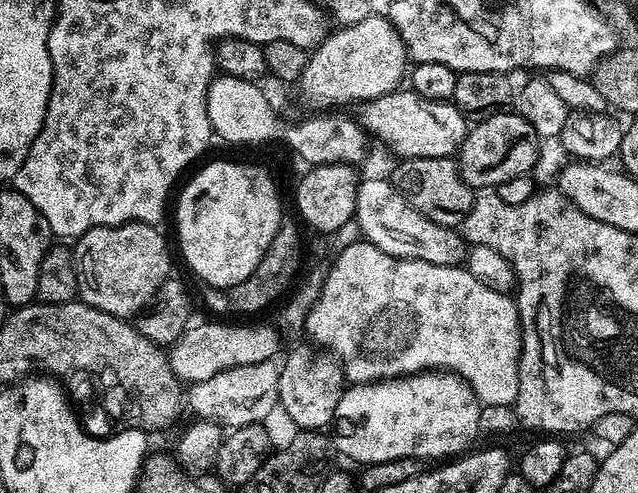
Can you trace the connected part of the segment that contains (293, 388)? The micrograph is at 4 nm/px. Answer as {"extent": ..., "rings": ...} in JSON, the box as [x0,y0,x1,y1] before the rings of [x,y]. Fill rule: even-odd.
{"extent":[277,346,347,431],"rings":[[[301,346],[298,350],[291,351],[285,362],[280,363],[281,375],[277,389],[279,406],[282,411],[285,409],[285,414],[294,422],[294,427],[302,431],[324,431],[332,423],[335,408],[347,388],[347,379],[338,363],[328,353],[313,350]]]}

